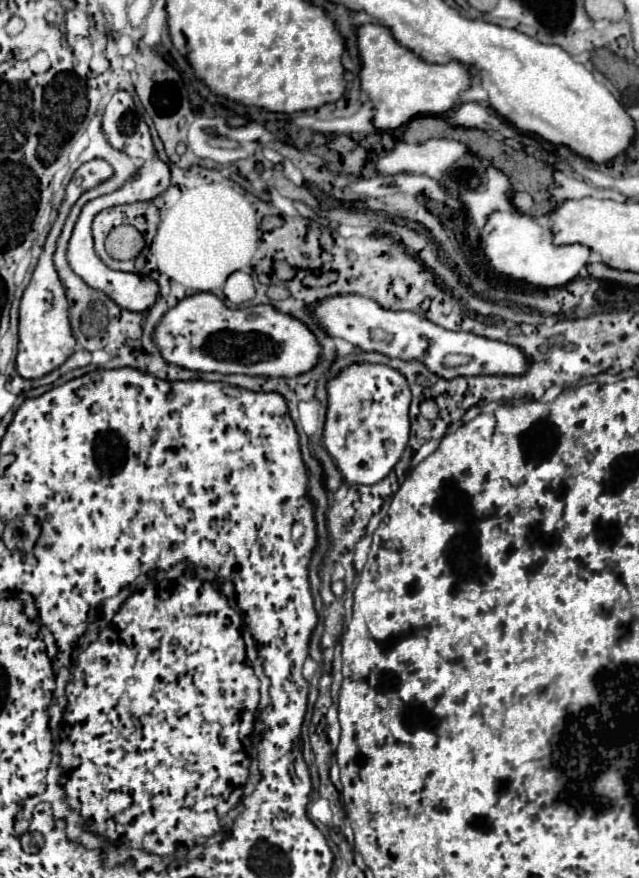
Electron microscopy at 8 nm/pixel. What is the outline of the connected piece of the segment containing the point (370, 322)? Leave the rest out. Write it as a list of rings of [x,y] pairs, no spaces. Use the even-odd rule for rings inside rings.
[[[332,296],[324,298],[314,306],[314,316],[318,324],[330,334],[348,340],[362,352],[382,352],[390,358],[418,360],[430,372],[440,378],[452,380],[456,376],[522,376],[530,368],[528,356],[514,344],[504,344],[498,340],[488,340],[472,332],[452,332],[444,330],[416,312],[394,312],[380,308],[374,300],[364,296]],[[446,354],[466,354],[474,360],[458,368],[444,368],[442,358]]]

